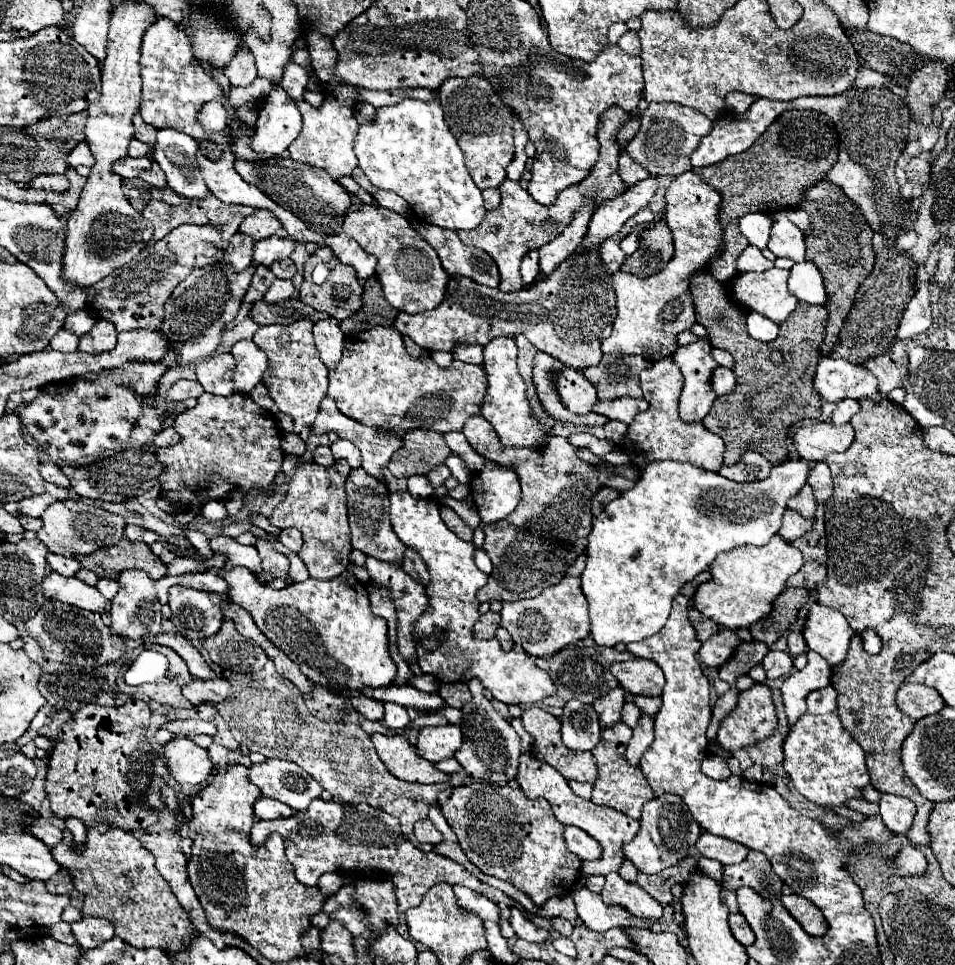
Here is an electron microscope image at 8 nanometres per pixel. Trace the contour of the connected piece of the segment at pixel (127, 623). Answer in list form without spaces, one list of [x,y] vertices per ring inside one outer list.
[[[126,569],[120,573],[118,583],[120,583],[120,589],[112,599],[112,611],[110,611],[112,629],[118,635],[130,637],[130,639],[142,639],[146,635],[160,633],[160,607],[162,605],[158,603],[154,581],[142,569]]]

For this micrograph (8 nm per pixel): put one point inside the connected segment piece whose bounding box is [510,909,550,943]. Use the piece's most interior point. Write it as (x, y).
(526, 929)

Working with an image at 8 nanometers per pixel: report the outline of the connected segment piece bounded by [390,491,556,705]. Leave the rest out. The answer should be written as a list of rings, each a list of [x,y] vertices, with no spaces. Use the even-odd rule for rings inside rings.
[[[408,491],[390,493],[390,521],[398,539],[414,549],[426,563],[430,581],[426,595],[430,599],[428,609],[414,625],[414,639],[442,637],[441,645],[434,651],[424,649],[416,643],[422,673],[430,673],[442,683],[468,683],[480,679],[486,689],[492,691],[494,699],[502,703],[536,703],[556,693],[550,677],[536,667],[534,657],[524,651],[502,651],[496,638],[477,640],[474,638],[474,623],[478,621],[480,601],[476,593],[486,585],[488,575],[482,573],[474,563],[474,545],[456,537],[440,519],[440,509],[434,499],[414,499]]]

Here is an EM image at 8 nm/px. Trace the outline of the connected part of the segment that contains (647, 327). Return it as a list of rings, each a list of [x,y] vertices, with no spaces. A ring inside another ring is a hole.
[[[686,171],[670,183],[666,191],[664,219],[666,223],[670,221],[676,253],[666,269],[652,277],[640,279],[624,271],[612,275],[618,297],[618,317],[612,325],[612,335],[602,341],[604,353],[636,353],[648,361],[658,361],[660,357],[668,357],[678,349],[676,335],[696,323],[696,311],[690,295],[690,277],[698,271],[704,271],[706,265],[724,251],[720,209],[720,193],[712,185],[704,183],[694,171]]]

